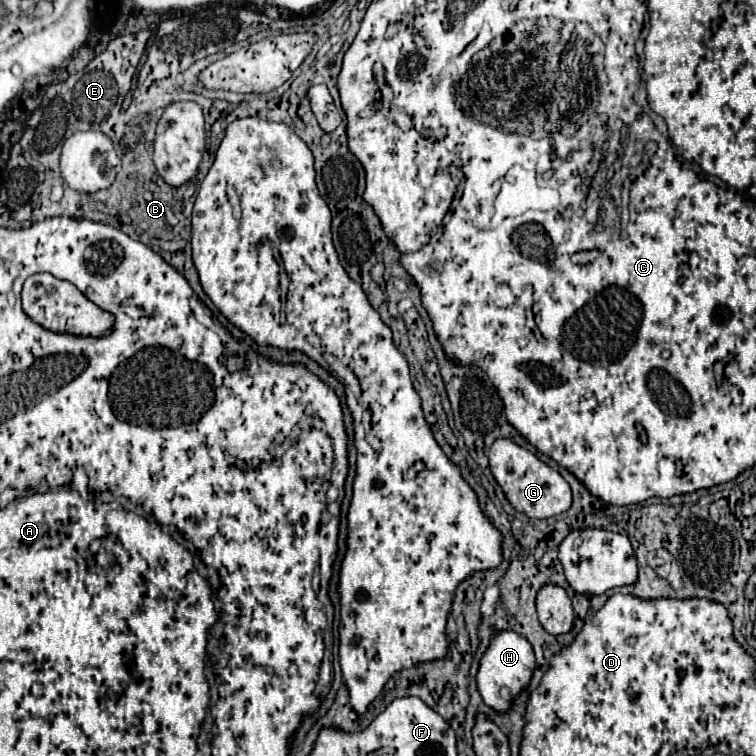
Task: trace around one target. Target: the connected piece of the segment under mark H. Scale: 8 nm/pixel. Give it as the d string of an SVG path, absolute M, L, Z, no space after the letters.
M497 631L491 639L491 645L487 647L487 651L483 653L479 661L477 687L483 701L499 713L507 711L511 705L511 699L517 697L517 693L523 687L527 687L533 675L533 669L535 669L535 655L533 655L531 643L515 631Z

